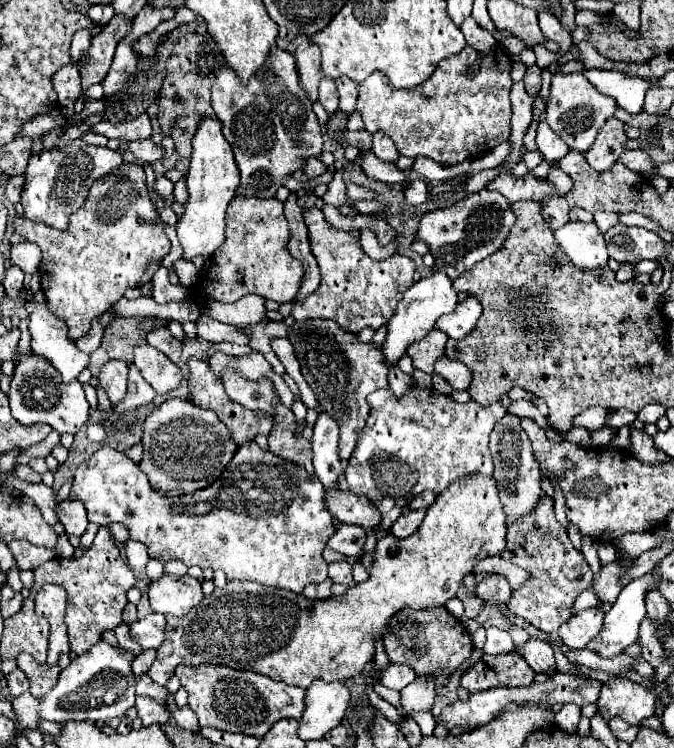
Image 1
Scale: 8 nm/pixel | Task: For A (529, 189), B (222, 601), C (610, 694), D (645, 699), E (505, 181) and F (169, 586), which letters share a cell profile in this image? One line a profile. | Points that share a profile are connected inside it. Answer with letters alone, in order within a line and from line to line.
A E
B
C D
F

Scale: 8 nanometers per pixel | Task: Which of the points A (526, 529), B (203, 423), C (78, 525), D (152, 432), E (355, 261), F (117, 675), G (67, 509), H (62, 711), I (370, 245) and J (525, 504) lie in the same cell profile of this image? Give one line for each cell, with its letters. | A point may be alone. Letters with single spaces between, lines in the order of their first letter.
A
B D
C G
E
F H
I
J

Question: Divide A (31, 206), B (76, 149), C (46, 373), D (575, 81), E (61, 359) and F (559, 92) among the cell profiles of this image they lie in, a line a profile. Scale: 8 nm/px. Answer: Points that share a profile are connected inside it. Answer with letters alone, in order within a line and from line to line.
A B
C
D F
E

